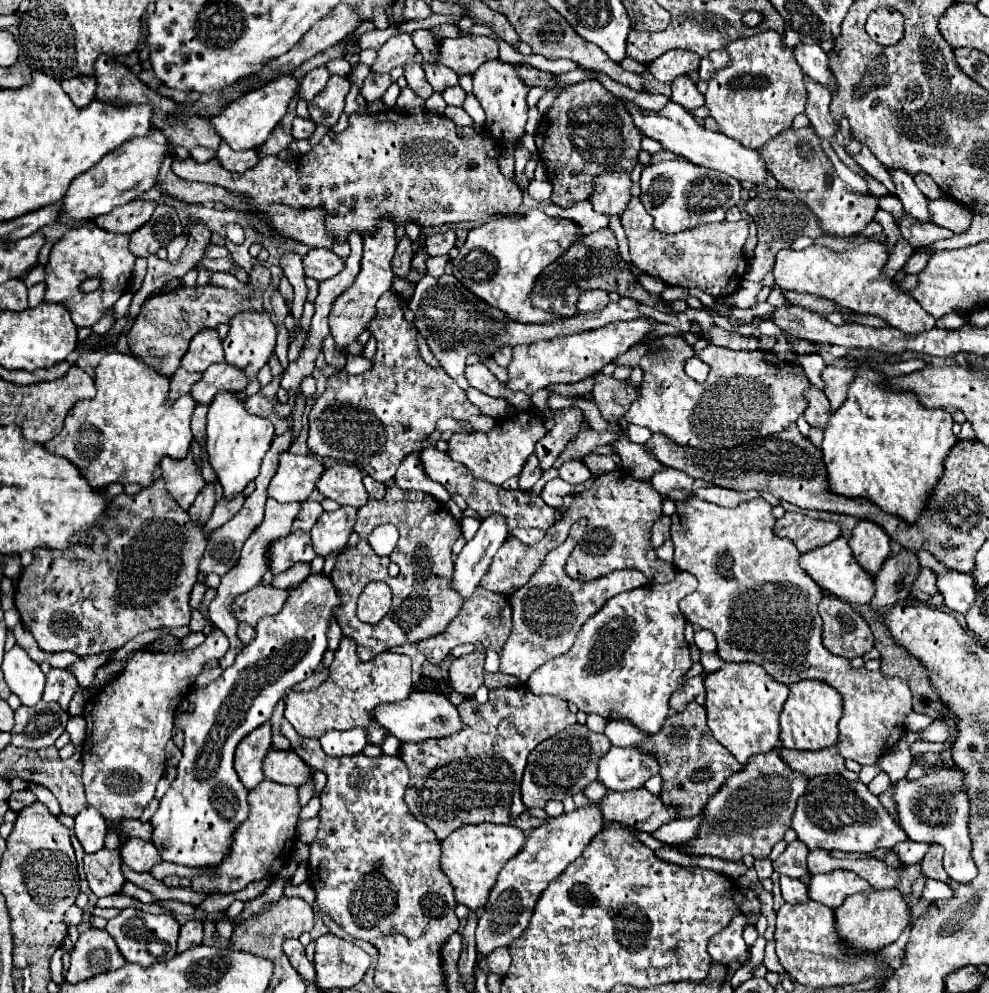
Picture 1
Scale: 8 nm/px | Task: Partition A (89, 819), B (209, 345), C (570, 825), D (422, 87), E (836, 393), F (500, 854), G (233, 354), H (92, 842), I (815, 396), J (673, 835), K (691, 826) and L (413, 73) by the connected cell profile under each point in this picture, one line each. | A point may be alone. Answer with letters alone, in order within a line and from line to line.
A H
B
C
D L
E
F
G
I
J K

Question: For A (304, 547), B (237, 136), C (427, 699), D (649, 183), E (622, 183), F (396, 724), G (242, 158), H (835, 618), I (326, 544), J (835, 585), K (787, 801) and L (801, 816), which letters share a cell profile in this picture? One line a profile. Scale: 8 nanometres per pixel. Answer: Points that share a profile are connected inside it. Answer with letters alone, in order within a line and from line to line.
A
B
C F
D
E
G
H
I
J
K
L

